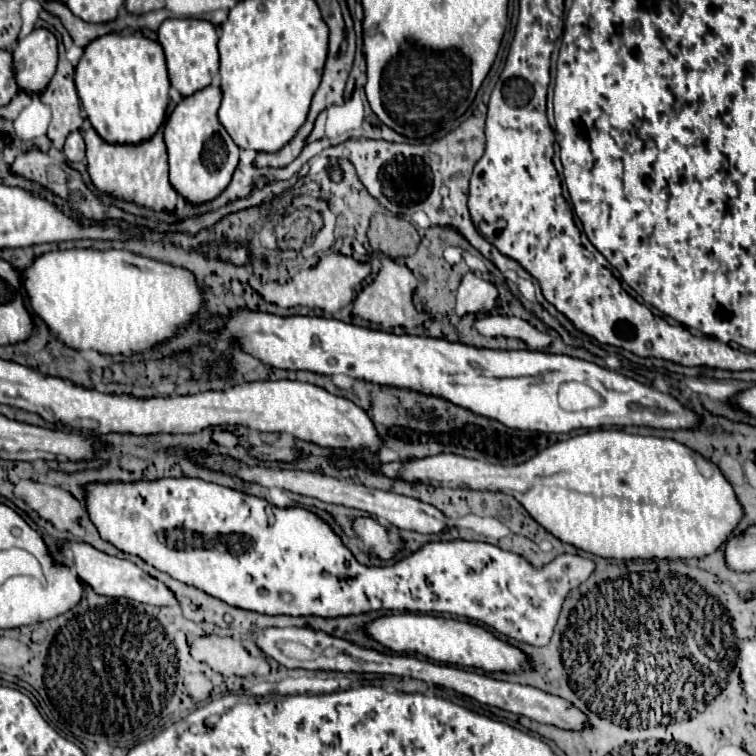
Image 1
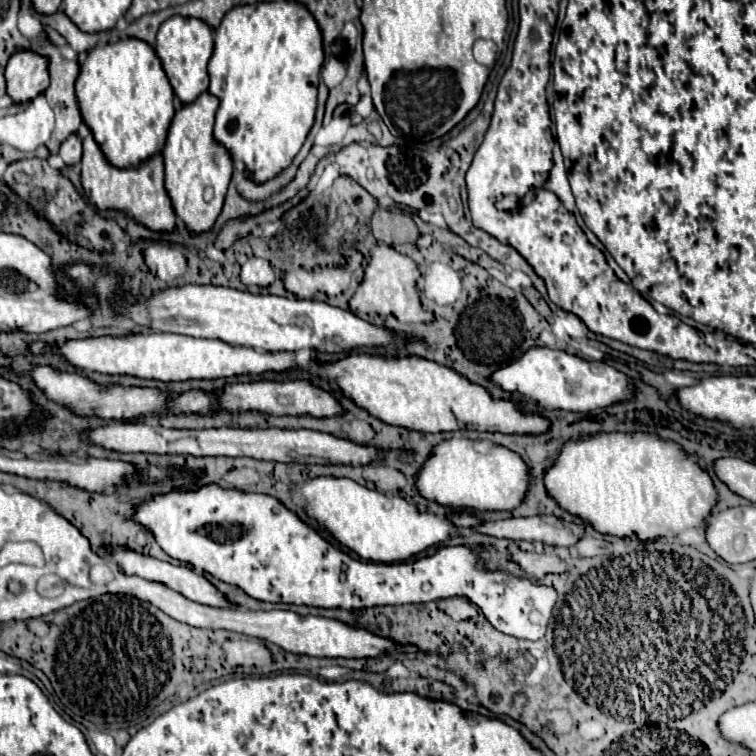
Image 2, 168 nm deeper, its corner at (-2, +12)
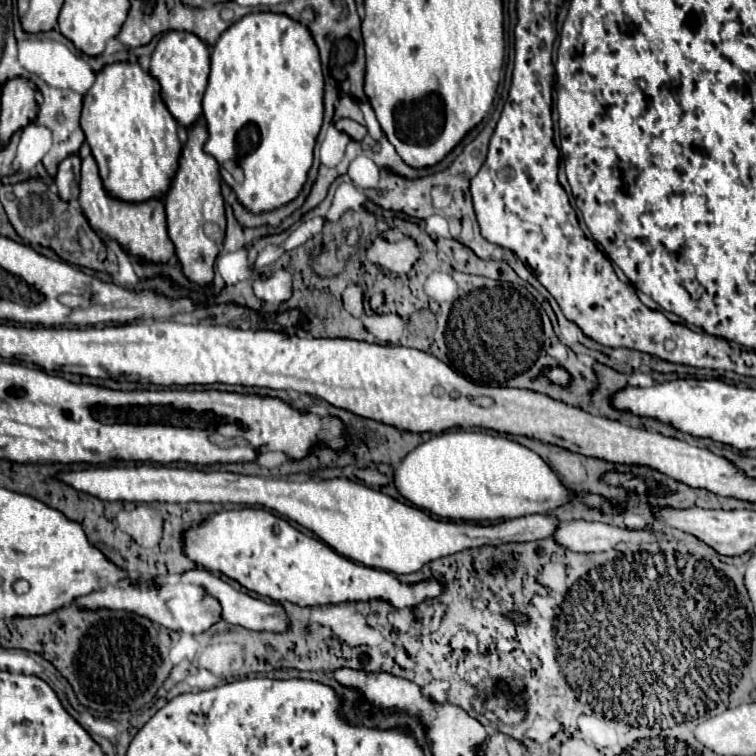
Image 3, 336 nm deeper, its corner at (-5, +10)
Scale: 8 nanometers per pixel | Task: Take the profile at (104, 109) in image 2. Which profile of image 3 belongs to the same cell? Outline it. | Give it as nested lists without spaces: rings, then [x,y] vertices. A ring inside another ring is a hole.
[[[117,62],[97,72],[93,86],[87,90],[83,100],[81,130],[91,148],[91,154],[99,166],[103,186],[115,194],[115,198],[127,198],[127,202],[143,202],[143,198],[165,198],[171,178],[175,178],[181,144],[177,138],[177,122],[165,108],[159,96],[159,84],[137,62]]]

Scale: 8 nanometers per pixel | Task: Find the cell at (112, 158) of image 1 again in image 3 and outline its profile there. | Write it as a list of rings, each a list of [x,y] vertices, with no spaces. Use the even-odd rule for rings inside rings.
[[[87,156],[83,160],[81,168],[81,194],[79,194],[81,210],[89,222],[89,226],[103,234],[103,240],[113,240],[121,246],[121,250],[129,256],[141,258],[147,264],[167,264],[169,258],[175,254],[173,242],[167,236],[167,218],[165,218],[165,206],[161,200],[147,200],[139,204],[127,204],[121,200],[115,200],[107,194],[103,188],[103,182],[99,178],[97,164],[93,156]]]

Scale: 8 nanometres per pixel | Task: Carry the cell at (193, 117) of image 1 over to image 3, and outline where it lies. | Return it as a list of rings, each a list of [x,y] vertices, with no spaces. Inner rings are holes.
[[[193,124],[189,128],[187,144],[183,146],[183,156],[179,158],[179,170],[173,178],[171,190],[165,196],[165,214],[167,214],[167,232],[175,246],[183,274],[199,284],[213,284],[213,264],[221,250],[225,238],[225,206],[221,196],[221,178],[215,158],[203,152],[207,140],[205,124]]]

